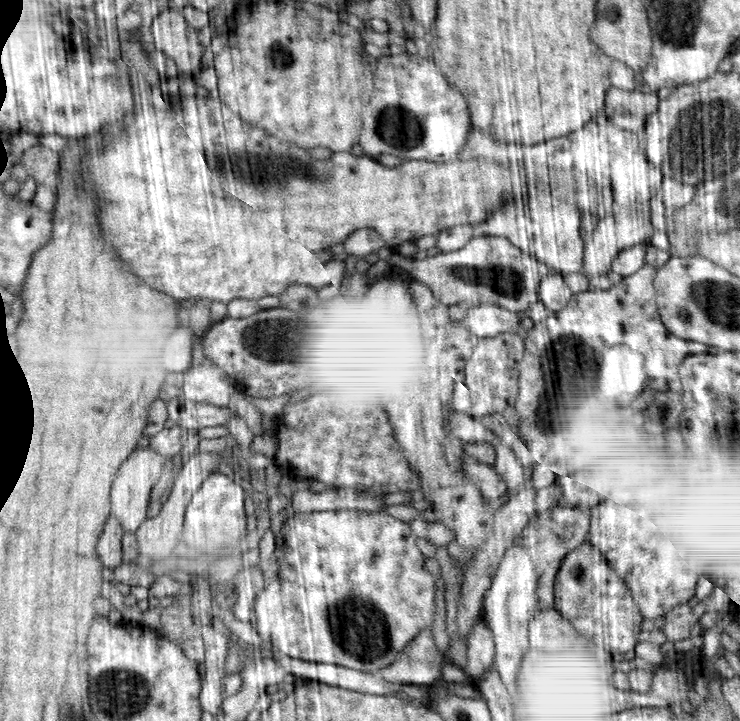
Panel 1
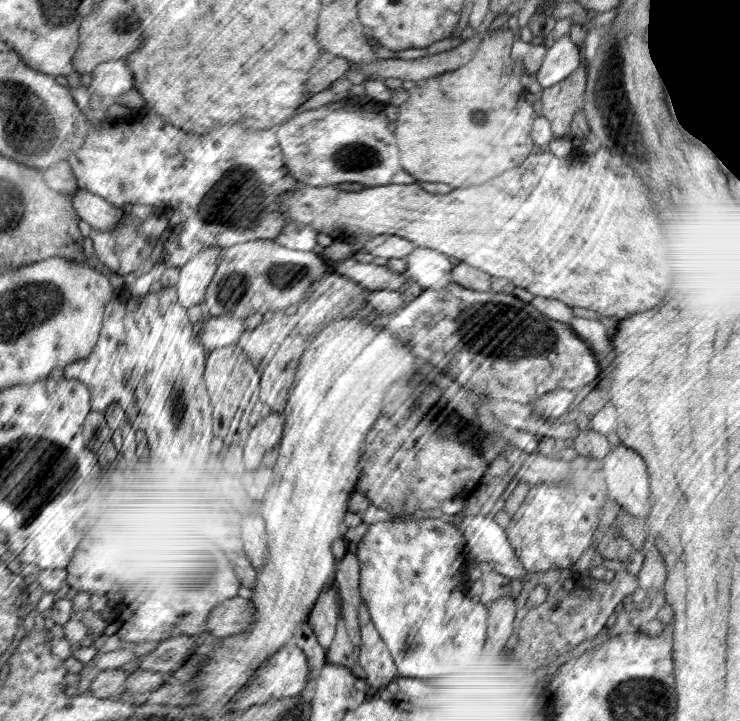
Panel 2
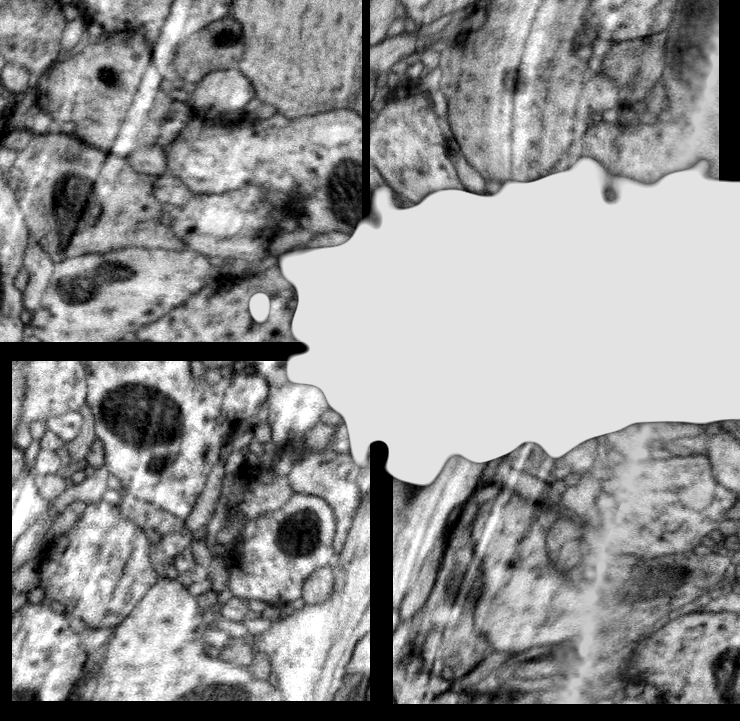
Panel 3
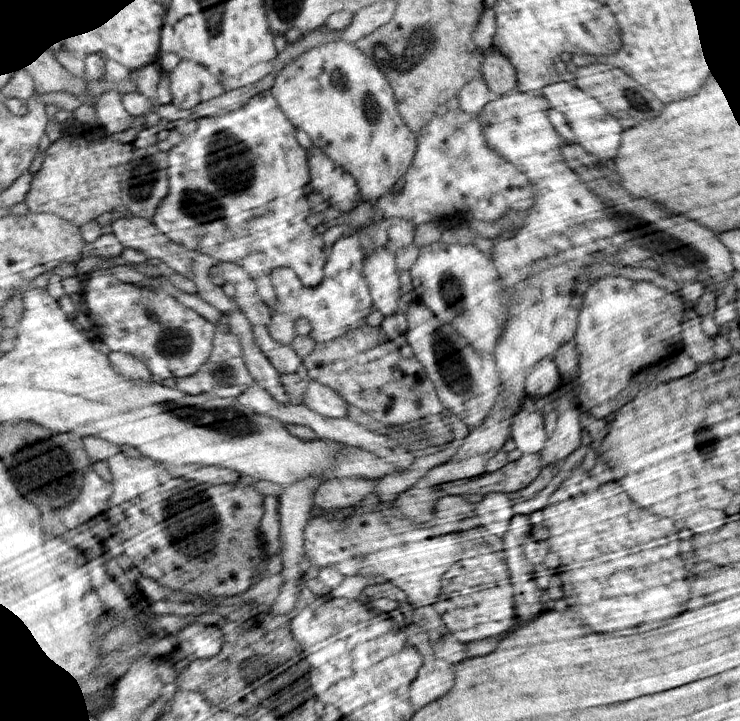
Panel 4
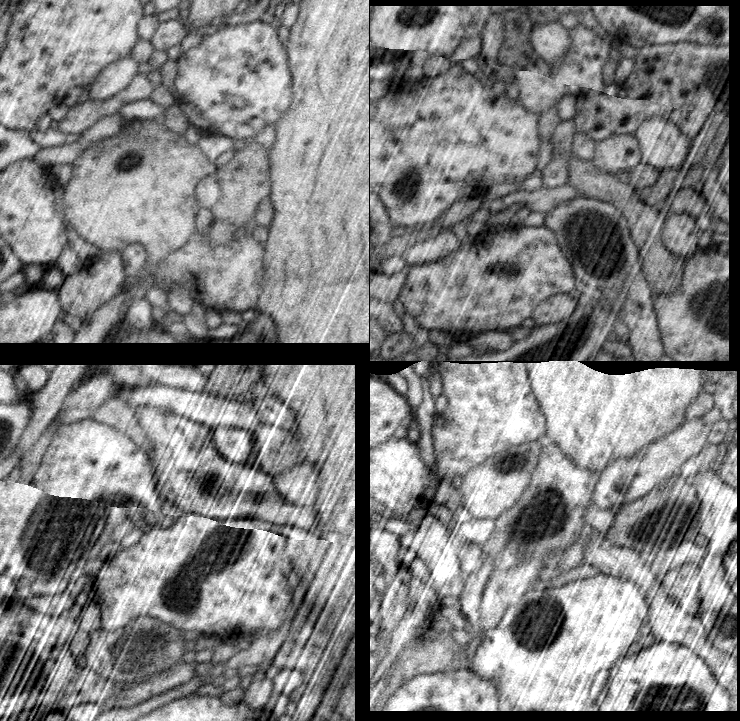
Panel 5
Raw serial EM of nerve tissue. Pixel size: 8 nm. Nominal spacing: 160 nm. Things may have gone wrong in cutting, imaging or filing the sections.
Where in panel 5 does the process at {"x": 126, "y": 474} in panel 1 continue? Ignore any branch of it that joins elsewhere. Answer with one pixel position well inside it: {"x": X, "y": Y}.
{"x": 300, "y": 485}

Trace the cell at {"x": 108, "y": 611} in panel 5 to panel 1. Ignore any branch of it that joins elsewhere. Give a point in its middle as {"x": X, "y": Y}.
{"x": 215, "y": 518}

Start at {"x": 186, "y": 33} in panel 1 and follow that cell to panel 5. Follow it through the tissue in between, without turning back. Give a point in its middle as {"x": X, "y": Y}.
{"x": 245, "y": 181}

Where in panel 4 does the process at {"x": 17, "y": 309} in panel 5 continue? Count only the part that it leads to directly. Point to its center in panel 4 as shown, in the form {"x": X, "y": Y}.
{"x": 528, "y": 430}

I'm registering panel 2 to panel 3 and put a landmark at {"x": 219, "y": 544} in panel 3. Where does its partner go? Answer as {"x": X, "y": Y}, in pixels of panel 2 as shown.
{"x": 102, "y": 586}

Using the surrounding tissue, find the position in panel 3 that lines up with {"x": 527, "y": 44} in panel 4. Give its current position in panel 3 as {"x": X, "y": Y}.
{"x": 124, "y": 111}

